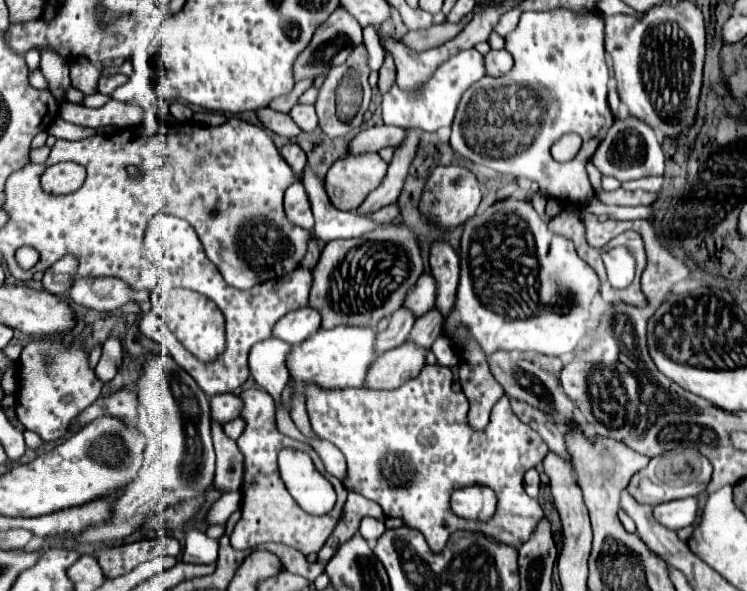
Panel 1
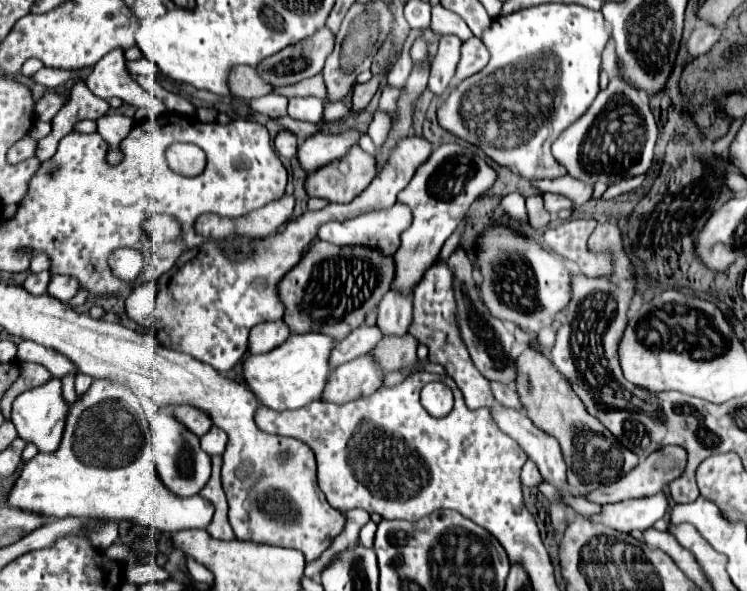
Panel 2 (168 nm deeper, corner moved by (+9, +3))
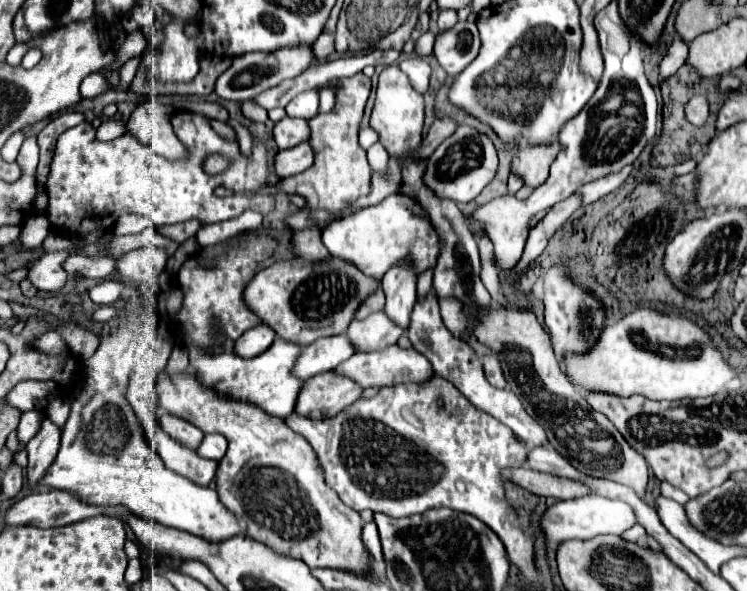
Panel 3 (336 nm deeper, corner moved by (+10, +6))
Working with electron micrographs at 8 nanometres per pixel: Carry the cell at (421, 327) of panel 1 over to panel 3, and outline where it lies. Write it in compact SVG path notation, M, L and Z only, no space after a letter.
M387 346L381 352L367 352L367 354L353 354L349 360L345 360L345 364L339 364L335 368L335 372L341 372L341 376L349 376L351 380L355 380L357 384L361 384L363 388L383 388L383 386L393 386L393 384L407 384L407 382L415 382L415 384L423 384L427 380L433 378L433 370L431 364L425 356L421 356L417 350L413 348L399 348L399 346Z

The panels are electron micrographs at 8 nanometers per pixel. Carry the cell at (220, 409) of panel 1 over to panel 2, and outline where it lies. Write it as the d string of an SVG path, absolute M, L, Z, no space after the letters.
M180 405L180 407L174 407L172 411L176 415L178 421L182 421L192 433L196 433L198 437L202 437L204 433L210 431L210 427L214 425L212 419L204 413L204 411L198 411L198 407L186 407L186 405Z

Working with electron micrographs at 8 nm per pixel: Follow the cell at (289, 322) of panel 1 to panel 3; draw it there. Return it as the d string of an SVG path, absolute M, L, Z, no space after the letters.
M259 324L257 328L249 328L249 332L245 332L245 336L235 340L233 352L241 358L253 358L253 356L259 356L261 352L265 352L273 344L273 340L275 340L275 332L269 326Z

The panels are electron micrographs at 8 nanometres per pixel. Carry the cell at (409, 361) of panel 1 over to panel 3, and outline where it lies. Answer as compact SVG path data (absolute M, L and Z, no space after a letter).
M323 372L309 378L301 386L295 412L313 420L329 418L359 400L361 392L363 388L357 386L353 380L335 372Z

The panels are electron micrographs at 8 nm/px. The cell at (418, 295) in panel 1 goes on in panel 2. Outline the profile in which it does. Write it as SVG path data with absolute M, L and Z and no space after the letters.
M388 291L378 305L378 327L384 335L404 335L412 323L412 293Z

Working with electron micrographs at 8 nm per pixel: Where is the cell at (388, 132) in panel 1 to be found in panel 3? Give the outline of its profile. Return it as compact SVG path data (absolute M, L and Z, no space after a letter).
M305 142L295 148L289 148L289 150L279 150L275 156L273 168L279 178L289 178L293 174L307 170L311 164L313 164L313 150Z

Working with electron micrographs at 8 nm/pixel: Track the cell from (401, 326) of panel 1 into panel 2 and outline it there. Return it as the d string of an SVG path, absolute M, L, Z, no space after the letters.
M362 325L358 329L354 329L346 339L336 343L334 353L330 357L330 363L334 367L338 367L338 365L342 365L346 361L352 361L352 359L356 359L360 355L366 355L366 353L370 353L378 345L378 341L382 337L384 335L382 335L382 331L378 331L376 325L374 327Z

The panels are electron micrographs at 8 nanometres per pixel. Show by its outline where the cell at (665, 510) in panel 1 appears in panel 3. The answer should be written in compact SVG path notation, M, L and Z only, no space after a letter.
M595 494L555 502L543 512L543 516L539 520L539 526L541 526L541 532L547 540L547 544L561 544L561 542L571 540L571 538L589 540L589 538L595 538L599 534L621 534L627 528L631 528L633 524L635 524L635 514L633 514L629 504L625 504L621 500L601 498Z

